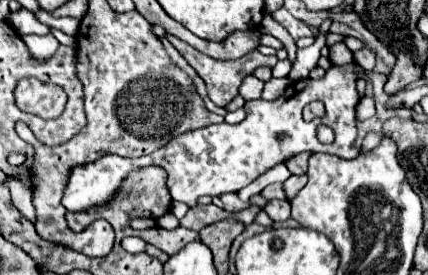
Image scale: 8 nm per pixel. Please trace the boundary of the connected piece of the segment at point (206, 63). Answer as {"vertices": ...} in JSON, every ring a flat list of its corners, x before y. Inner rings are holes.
{"vertices":[[168,35,168,41,182,53,182,57,186,57,186,61,196,69,196,73,206,81,208,95,212,103,218,107,226,107,238,95,238,89,244,77,250,75,256,67,260,65,274,67,278,61,276,57,262,55,260,51,252,51,246,57,236,59,236,61,218,61,196,51,188,43,172,35]]}

